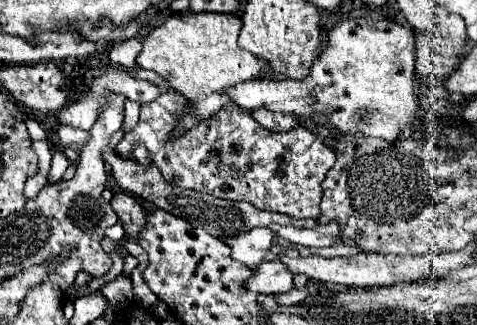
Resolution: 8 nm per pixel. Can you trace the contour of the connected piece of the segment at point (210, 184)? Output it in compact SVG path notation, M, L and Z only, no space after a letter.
M164 91L156 101L142 105L140 123L118 143L118 155L128 159L132 145L142 141L150 151L152 163L156 163L164 179L176 187L210 193L220 199L246 201L256 209L276 211L296 219L316 219L320 215L322 181L336 161L336 153L324 141L318 141L306 127L296 127L288 133L262 129L248 111L236 105L222 107L180 139L170 141L186 103L182 95Z

